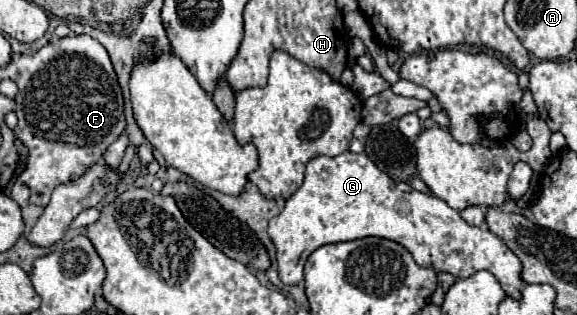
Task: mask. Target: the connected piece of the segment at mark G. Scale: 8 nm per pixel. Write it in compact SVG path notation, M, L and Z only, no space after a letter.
M343 152L339 156L317 156L307 164L305 180L301 188L287 198L285 208L279 216L269 220L269 236L277 248L277 264L279 264L279 278L285 284L301 284L303 282L303 264L315 252L317 248L325 244L335 242L347 242L347 240L359 240L365 236L377 236L393 240L401 246L405 246L413 260L419 266L435 268L437 272L449 272L457 278L467 278L479 270L489 270L503 286L503 290L519 298L521 296L521 260L487 228L469 226L457 210L449 208L441 198L433 194L423 194L411 188L407 182L393 182L383 170L379 170L365 152L353 154Z

